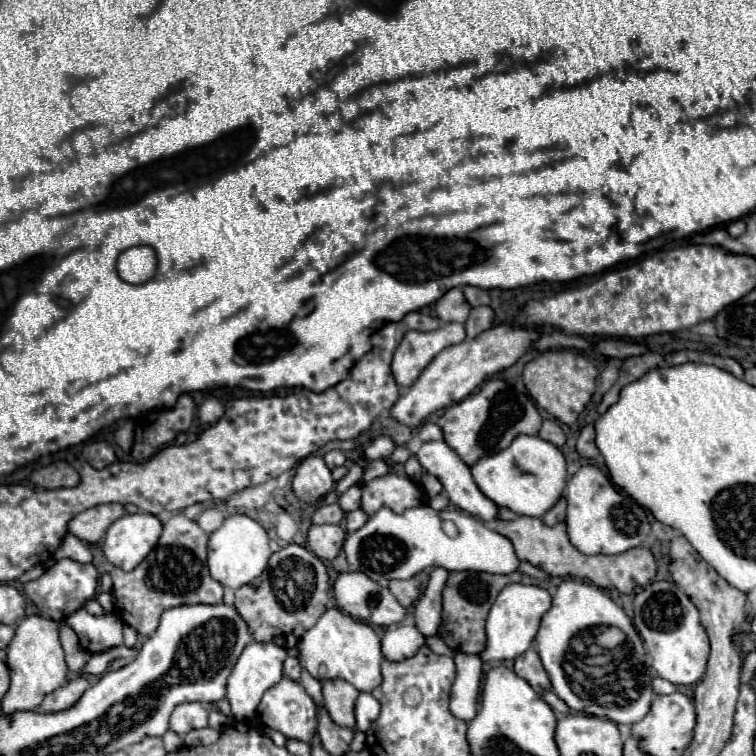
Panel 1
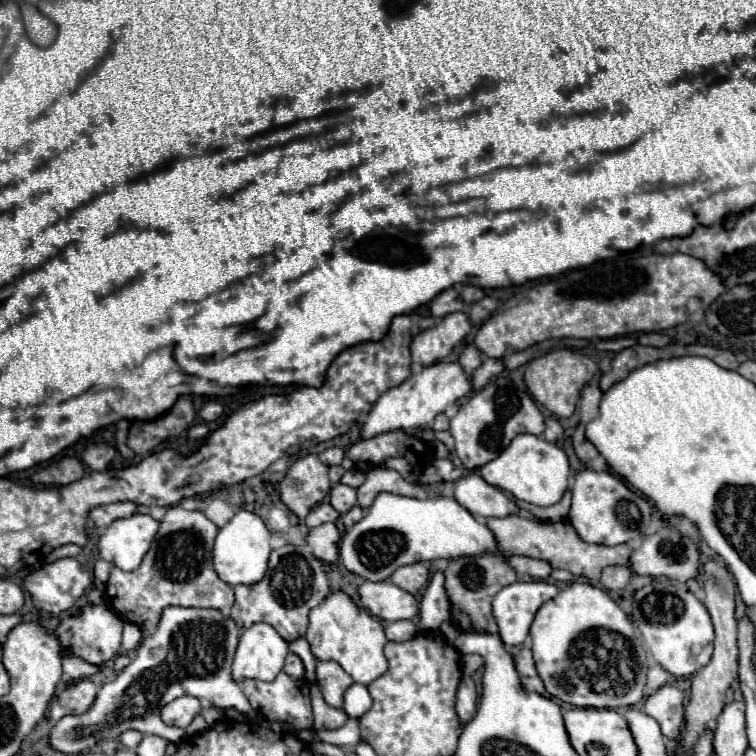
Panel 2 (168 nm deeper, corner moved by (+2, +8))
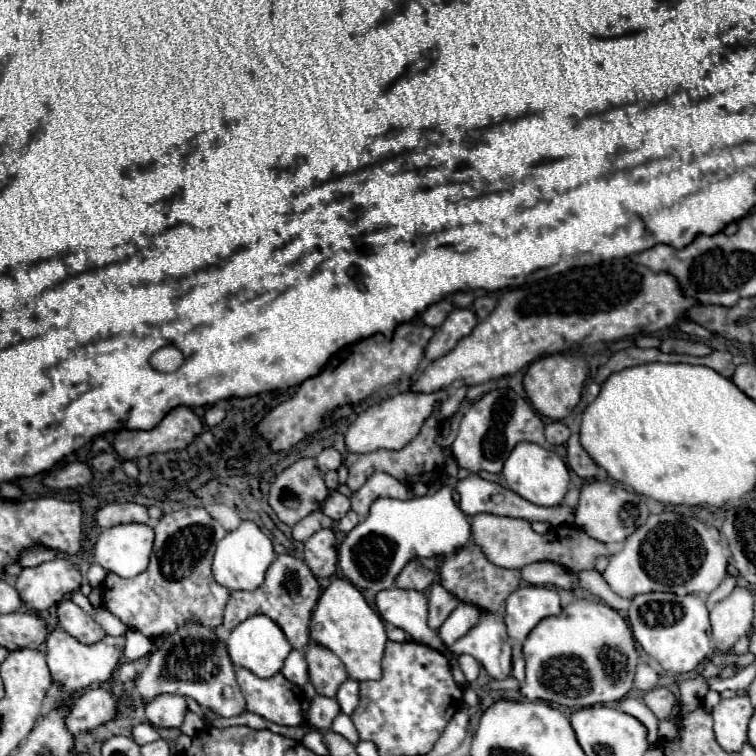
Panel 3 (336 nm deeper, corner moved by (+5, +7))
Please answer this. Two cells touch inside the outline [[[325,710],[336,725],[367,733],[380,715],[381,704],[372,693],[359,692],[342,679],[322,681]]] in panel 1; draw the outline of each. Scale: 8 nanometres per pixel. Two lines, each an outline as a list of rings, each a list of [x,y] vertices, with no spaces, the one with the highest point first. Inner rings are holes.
[[[342,679],[322,681],[325,710],[336,725],[355,729],[355,705],[361,694],[352,684]]]
[[[362,692],[358,695],[355,705],[355,730],[367,733],[370,725],[380,715],[381,704],[372,693]]]

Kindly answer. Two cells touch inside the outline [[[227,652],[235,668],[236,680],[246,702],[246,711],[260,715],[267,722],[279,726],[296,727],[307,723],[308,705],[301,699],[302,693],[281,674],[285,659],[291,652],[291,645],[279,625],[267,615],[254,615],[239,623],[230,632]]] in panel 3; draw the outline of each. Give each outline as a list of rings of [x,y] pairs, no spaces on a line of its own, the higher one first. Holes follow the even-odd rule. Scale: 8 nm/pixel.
[[[254,615],[239,623],[230,632],[227,644],[227,652],[234,668],[243,667],[249,669],[257,677],[269,678],[281,671],[285,659],[291,652],[291,645],[279,625],[267,615]]]
[[[237,667],[235,674],[243,698],[245,698],[246,711],[260,715],[267,719],[267,722],[277,723],[279,726],[296,727],[307,723],[308,705],[306,701],[303,705],[303,699],[299,695],[299,692],[302,693],[301,689],[285,679],[281,672],[276,673],[273,677],[262,678],[251,673],[249,669]]]

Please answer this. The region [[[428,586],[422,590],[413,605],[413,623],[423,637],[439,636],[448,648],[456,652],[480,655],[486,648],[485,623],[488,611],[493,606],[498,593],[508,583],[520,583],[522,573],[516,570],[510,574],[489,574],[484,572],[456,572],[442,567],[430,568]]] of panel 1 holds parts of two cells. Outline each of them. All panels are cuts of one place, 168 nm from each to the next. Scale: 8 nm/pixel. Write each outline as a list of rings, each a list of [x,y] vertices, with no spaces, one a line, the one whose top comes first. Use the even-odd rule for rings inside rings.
[[[433,567],[430,571],[428,586],[422,590],[411,610],[416,618],[412,619],[413,623],[424,638],[436,636],[439,632],[443,608],[442,591],[449,576],[449,571],[442,567]]]
[[[519,570],[510,574],[449,571],[445,588],[442,591],[443,608],[437,636],[451,650],[463,654],[480,655],[486,648],[485,623],[490,607],[493,606],[498,593],[502,591],[504,586],[508,585],[508,583],[520,583],[522,576]]]

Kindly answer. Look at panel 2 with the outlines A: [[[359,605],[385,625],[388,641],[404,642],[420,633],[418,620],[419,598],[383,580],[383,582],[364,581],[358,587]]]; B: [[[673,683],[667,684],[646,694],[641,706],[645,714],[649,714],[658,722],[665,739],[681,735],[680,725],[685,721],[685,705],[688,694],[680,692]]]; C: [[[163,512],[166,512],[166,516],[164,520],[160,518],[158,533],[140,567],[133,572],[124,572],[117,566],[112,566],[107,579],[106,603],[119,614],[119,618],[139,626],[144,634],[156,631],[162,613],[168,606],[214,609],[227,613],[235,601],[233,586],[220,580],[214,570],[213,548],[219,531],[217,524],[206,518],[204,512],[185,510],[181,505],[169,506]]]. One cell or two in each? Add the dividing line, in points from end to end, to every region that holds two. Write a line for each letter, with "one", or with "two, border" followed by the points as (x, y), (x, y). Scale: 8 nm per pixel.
A: two, border (415, 621), (397, 619), (384, 622)
B: one
C: one

